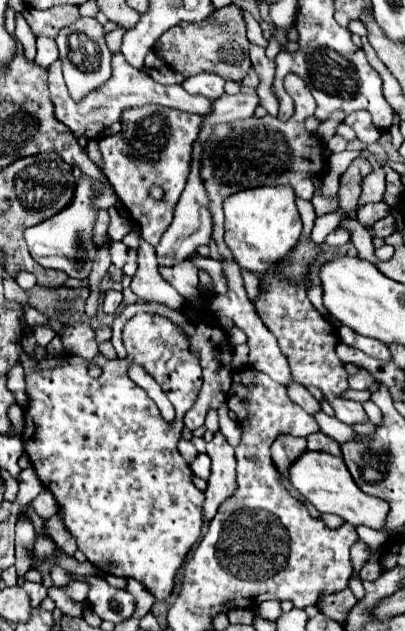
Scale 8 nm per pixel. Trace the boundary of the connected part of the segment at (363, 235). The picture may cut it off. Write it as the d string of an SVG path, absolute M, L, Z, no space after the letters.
M343 218L339 224L339 230L345 230L351 234L351 242L355 244L357 252L361 258L365 260L373 260L375 258L375 250L371 244L371 234L353 218Z

